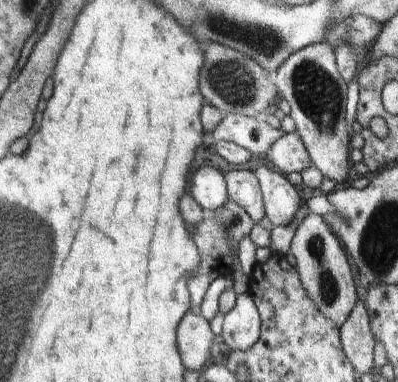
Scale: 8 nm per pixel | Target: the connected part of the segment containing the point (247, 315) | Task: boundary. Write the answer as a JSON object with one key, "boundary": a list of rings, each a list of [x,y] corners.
{"boundary":[[[249,293],[236,299],[235,307],[224,314],[222,338],[232,350],[248,350],[261,337],[261,318]]]}

